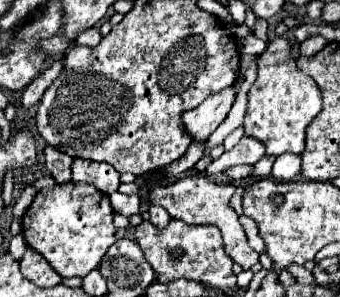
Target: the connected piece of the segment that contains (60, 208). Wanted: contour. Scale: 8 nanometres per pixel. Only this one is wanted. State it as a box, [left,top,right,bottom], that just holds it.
[22,183,116,277]

